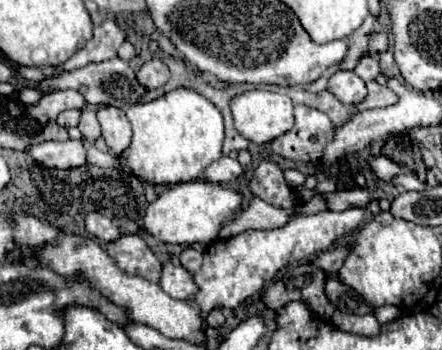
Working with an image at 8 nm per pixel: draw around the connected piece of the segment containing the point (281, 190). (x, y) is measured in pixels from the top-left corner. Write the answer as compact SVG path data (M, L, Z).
M263 160L251 180L251 192L259 196L261 200L273 204L278 208L292 208L300 202L293 196L292 187L290 187L281 168L275 162Z

